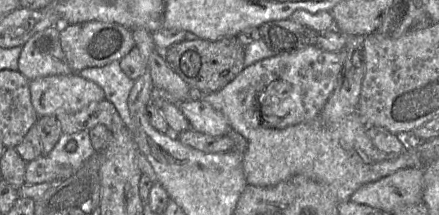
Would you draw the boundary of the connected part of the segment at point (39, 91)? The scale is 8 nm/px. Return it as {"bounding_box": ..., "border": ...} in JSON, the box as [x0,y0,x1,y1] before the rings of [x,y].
{"bounding_box":[29,72,105,117],"border":[[[78,72],[29,81],[32,105],[39,117],[75,113],[105,98],[104,90]]]}

